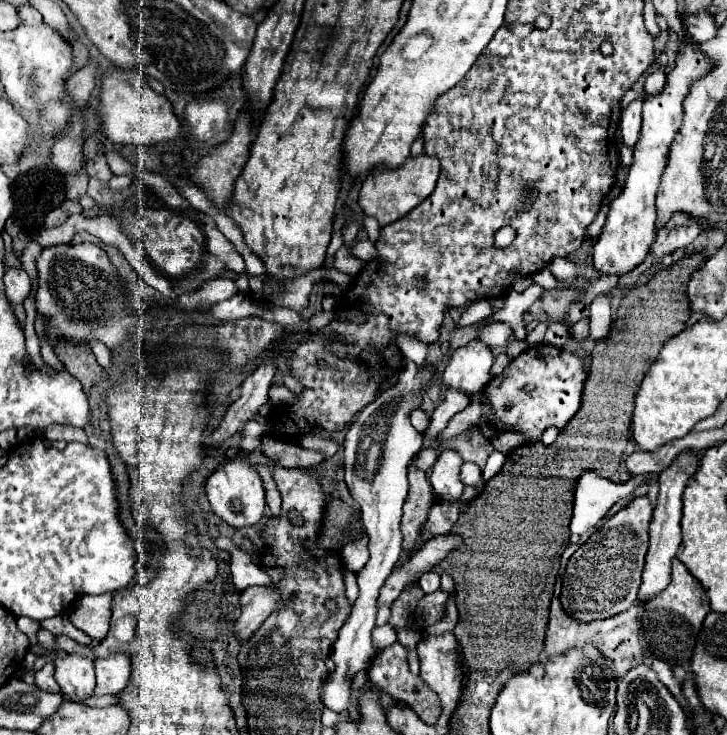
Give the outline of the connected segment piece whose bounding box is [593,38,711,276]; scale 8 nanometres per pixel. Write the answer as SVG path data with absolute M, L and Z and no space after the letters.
M687 38L681 48L677 66L667 76L665 90L661 94L645 98L641 138L635 146L633 164L629 168L627 184L625 184L623 192L611 202L603 232L599 234L599 238L593 246L593 266L597 272L623 276L645 262L645 258L651 250L651 244L657 236L655 194L657 194L657 188L661 182L661 172L665 170L665 156L669 154L669 142L673 142L673 136L677 134L677 128L681 126L683 100L689 94L691 82L701 78L709 70L709 66L711 66L711 62L705 60L705 56L701 56L701 52L695 48L695 44Z

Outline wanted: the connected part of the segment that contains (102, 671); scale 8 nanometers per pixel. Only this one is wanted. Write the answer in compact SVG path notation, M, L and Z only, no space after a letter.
M123 652L123 654L113 654L109 658L97 658L95 674L97 674L97 684L93 690L95 696L119 694L129 684L131 676L129 654Z

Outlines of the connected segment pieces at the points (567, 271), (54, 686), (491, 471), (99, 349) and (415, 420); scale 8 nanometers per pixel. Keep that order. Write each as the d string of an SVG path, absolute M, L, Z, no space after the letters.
M555 258L555 260L549 264L549 268L551 268L553 276L555 276L555 278L561 278L561 280L571 280L571 278L577 274L577 270L579 270L579 266L577 266L575 262L571 262L569 258L561 258L561 260Z
M45 664L41 670L35 672L35 686L39 690L45 690L45 692L59 692L60 687L55 678L53 678L53 666L51 664Z
M495 450L495 452L489 456L489 460L487 460L485 468L483 468L483 478L485 478L485 480L491 480L491 478L501 470L503 462L505 462L505 456Z
M93 341L90 346L93 354L96 357L98 364L102 368L109 369L113 366L111 353L104 344L98 341Z
M419 406L415 408L410 415L410 420L412 426L416 429L419 430L419 432L425 432L427 428L429 428L429 414L425 414Z

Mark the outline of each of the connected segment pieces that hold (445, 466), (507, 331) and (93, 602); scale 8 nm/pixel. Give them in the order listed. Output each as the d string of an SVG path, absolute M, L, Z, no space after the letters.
M443 450L435 462L431 473L431 486L439 500L457 500L463 492L463 482L459 480L459 468L463 460L455 450Z
M491 322L485 328L481 328L477 338L481 342L489 344L489 346L497 346L497 344L501 346L501 344L505 344L509 340L511 334L513 334L513 330L511 330L509 324L505 324L505 322Z
M111 594L81 596L69 614L71 624L97 642L101 642L107 636L109 618L111 618Z

